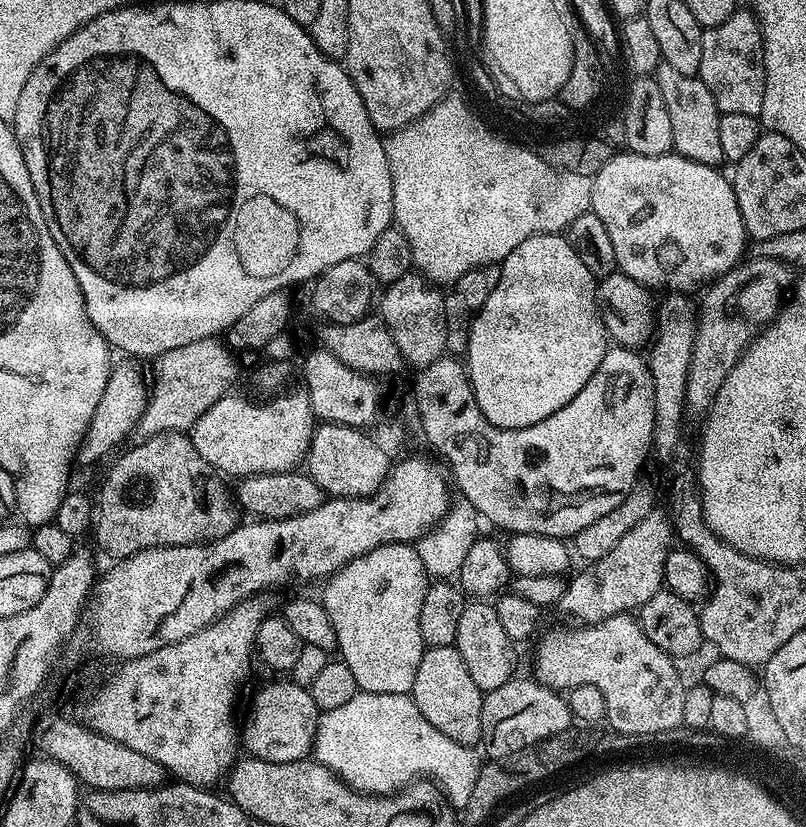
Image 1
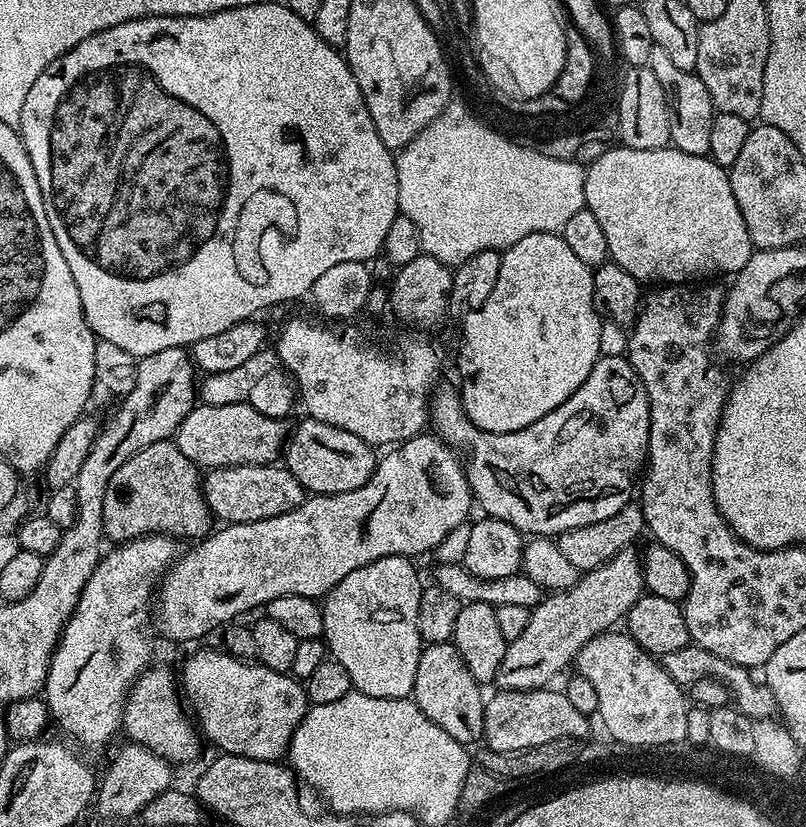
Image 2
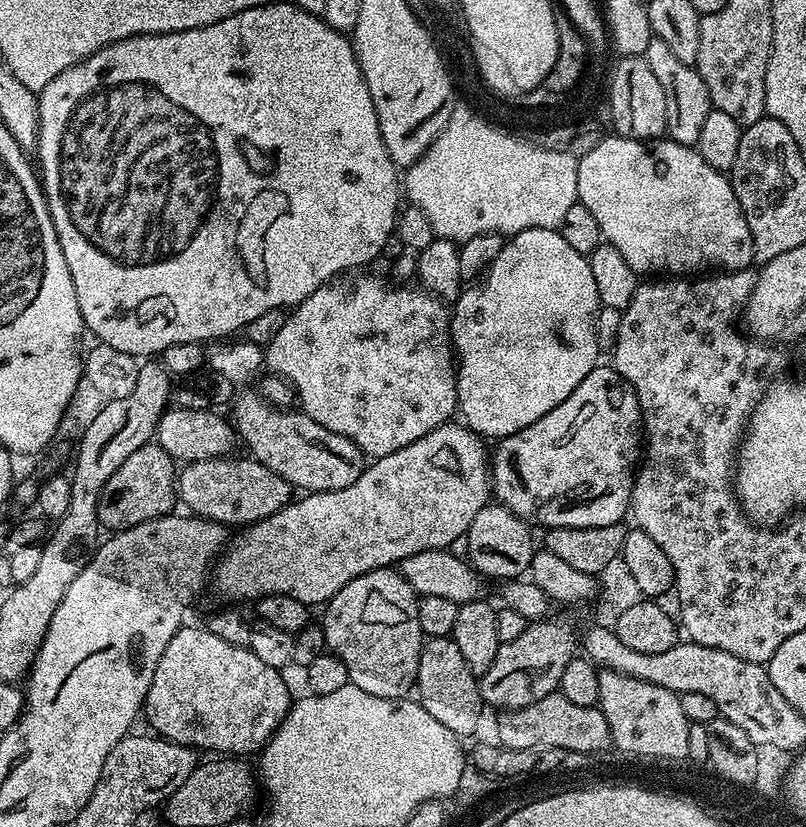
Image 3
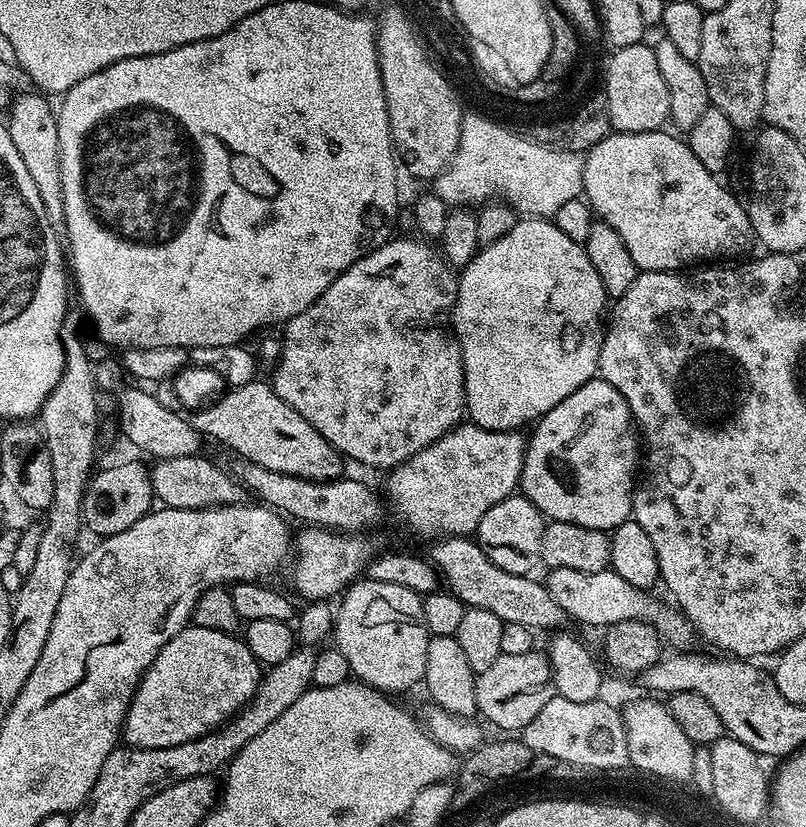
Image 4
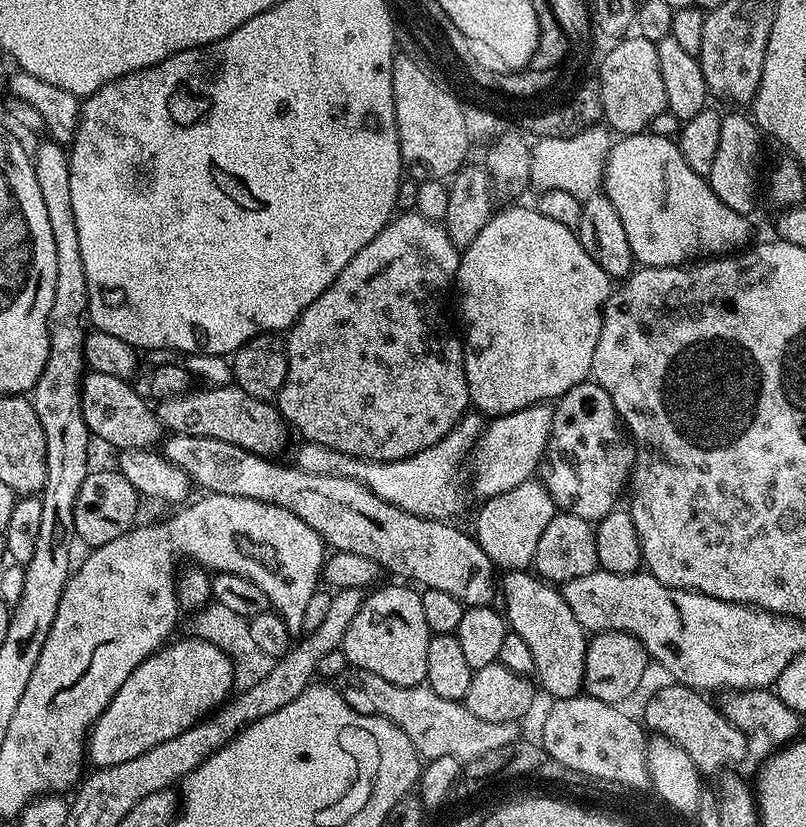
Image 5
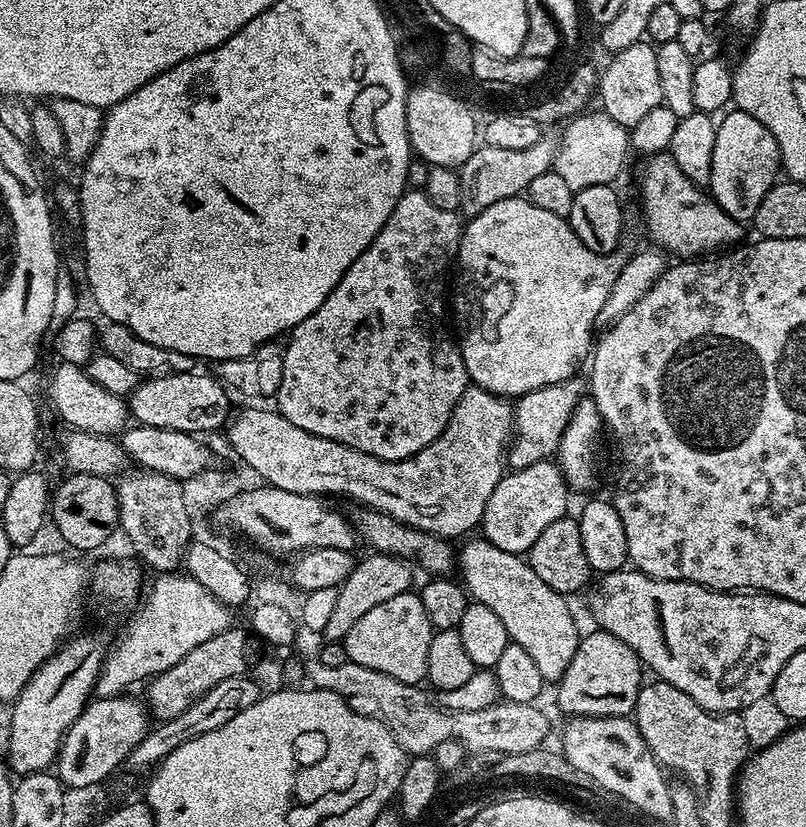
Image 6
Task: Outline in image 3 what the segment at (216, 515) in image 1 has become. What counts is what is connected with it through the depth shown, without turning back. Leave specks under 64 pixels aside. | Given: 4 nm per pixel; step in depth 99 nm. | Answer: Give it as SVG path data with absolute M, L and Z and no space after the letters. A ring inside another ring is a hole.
M150 442L134 450L134 454L130 454L130 458L126 458L126 462L114 470L110 482L106 482L102 490L98 502L101 525L105 529L112 528L108 530L123 530L169 515L175 509L172 507L178 504L177 475L177 461L166 454L166 450L162 450L159 444Z

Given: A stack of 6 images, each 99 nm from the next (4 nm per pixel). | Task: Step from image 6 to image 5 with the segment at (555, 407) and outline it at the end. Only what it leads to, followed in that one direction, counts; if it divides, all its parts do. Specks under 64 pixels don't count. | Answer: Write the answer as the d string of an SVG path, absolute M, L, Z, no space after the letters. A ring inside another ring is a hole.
M541 402L489 419L470 453L471 491L476 491L480 498L487 498L506 494L506 490L514 490L514 486L522 486L522 482L533 479L540 461L544 459L548 440L552 437L553 411L551 403Z

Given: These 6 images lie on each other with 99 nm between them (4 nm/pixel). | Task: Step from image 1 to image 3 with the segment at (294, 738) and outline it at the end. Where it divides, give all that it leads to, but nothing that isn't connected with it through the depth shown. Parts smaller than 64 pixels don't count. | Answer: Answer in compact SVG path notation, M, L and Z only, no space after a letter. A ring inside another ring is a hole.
M181 626L174 634L174 638L170 638L170 642L166 646L166 650L162 654L162 658L158 662L158 670L154 670L154 682L150 682L150 690L148 696L144 700L142 709L143 715L148 715L148 720L152 723L151 731L155 735L172 741L173 744L187 744L190 748L203 750L205 748L208 754L227 754L232 758L248 758L248 755L259 753L268 745L268 741L276 735L280 729L280 723L288 716L294 703L294 696L288 693L288 684L283 680L281 669L274 666L266 666L266 662L258 659L258 654L254 654L247 647L234 645L226 642L225 639L218 638L217 635L208 631L207 627L188 628L189 626Z

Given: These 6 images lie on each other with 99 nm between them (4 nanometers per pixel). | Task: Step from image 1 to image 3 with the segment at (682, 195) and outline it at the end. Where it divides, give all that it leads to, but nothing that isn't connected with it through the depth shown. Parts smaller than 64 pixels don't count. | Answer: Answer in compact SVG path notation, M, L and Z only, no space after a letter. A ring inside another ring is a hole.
M608 134L603 137L603 139L599 140L598 145L600 148L595 148L591 152L586 155L586 158L582 160L582 166L578 167L578 194L576 195L577 201L585 206L588 204L589 209L592 210L592 214L594 214L594 218L598 222L598 226L600 227L600 235L603 237L607 243L610 243L614 246L614 250L618 250L618 254L622 254L622 258L626 258L626 262L630 262L630 266L633 268L637 274L644 274L644 272L652 272L648 274L667 274L672 278L688 278L693 274L704 274L709 270L723 270L726 272L743 272L745 269L749 267L748 263L753 263L754 260L754 249L752 247L752 235L750 234L750 226L746 226L746 214L742 214L742 206L738 206L738 198L734 198L734 190L732 189L731 179L725 173L719 172L718 170L714 170L714 166L710 166L704 159L700 157L699 152L696 151L695 147L679 144L678 142L674 142L673 140L669 140L667 138L657 138L651 142L647 140L628 140L625 136L618 136L615 134Z

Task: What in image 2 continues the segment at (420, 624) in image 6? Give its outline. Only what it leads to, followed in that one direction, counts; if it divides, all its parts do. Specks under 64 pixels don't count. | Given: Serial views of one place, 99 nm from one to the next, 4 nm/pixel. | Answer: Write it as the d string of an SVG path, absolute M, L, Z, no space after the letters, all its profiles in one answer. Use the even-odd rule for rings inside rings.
M407 556L378 558L354 574L346 574L338 586L334 586L323 597L324 634L323 641L331 659L342 662L350 674L353 689L370 698L406 700L412 696L414 678L418 674L418 658L422 641L418 634L418 602L422 591L420 576L411 559Z

